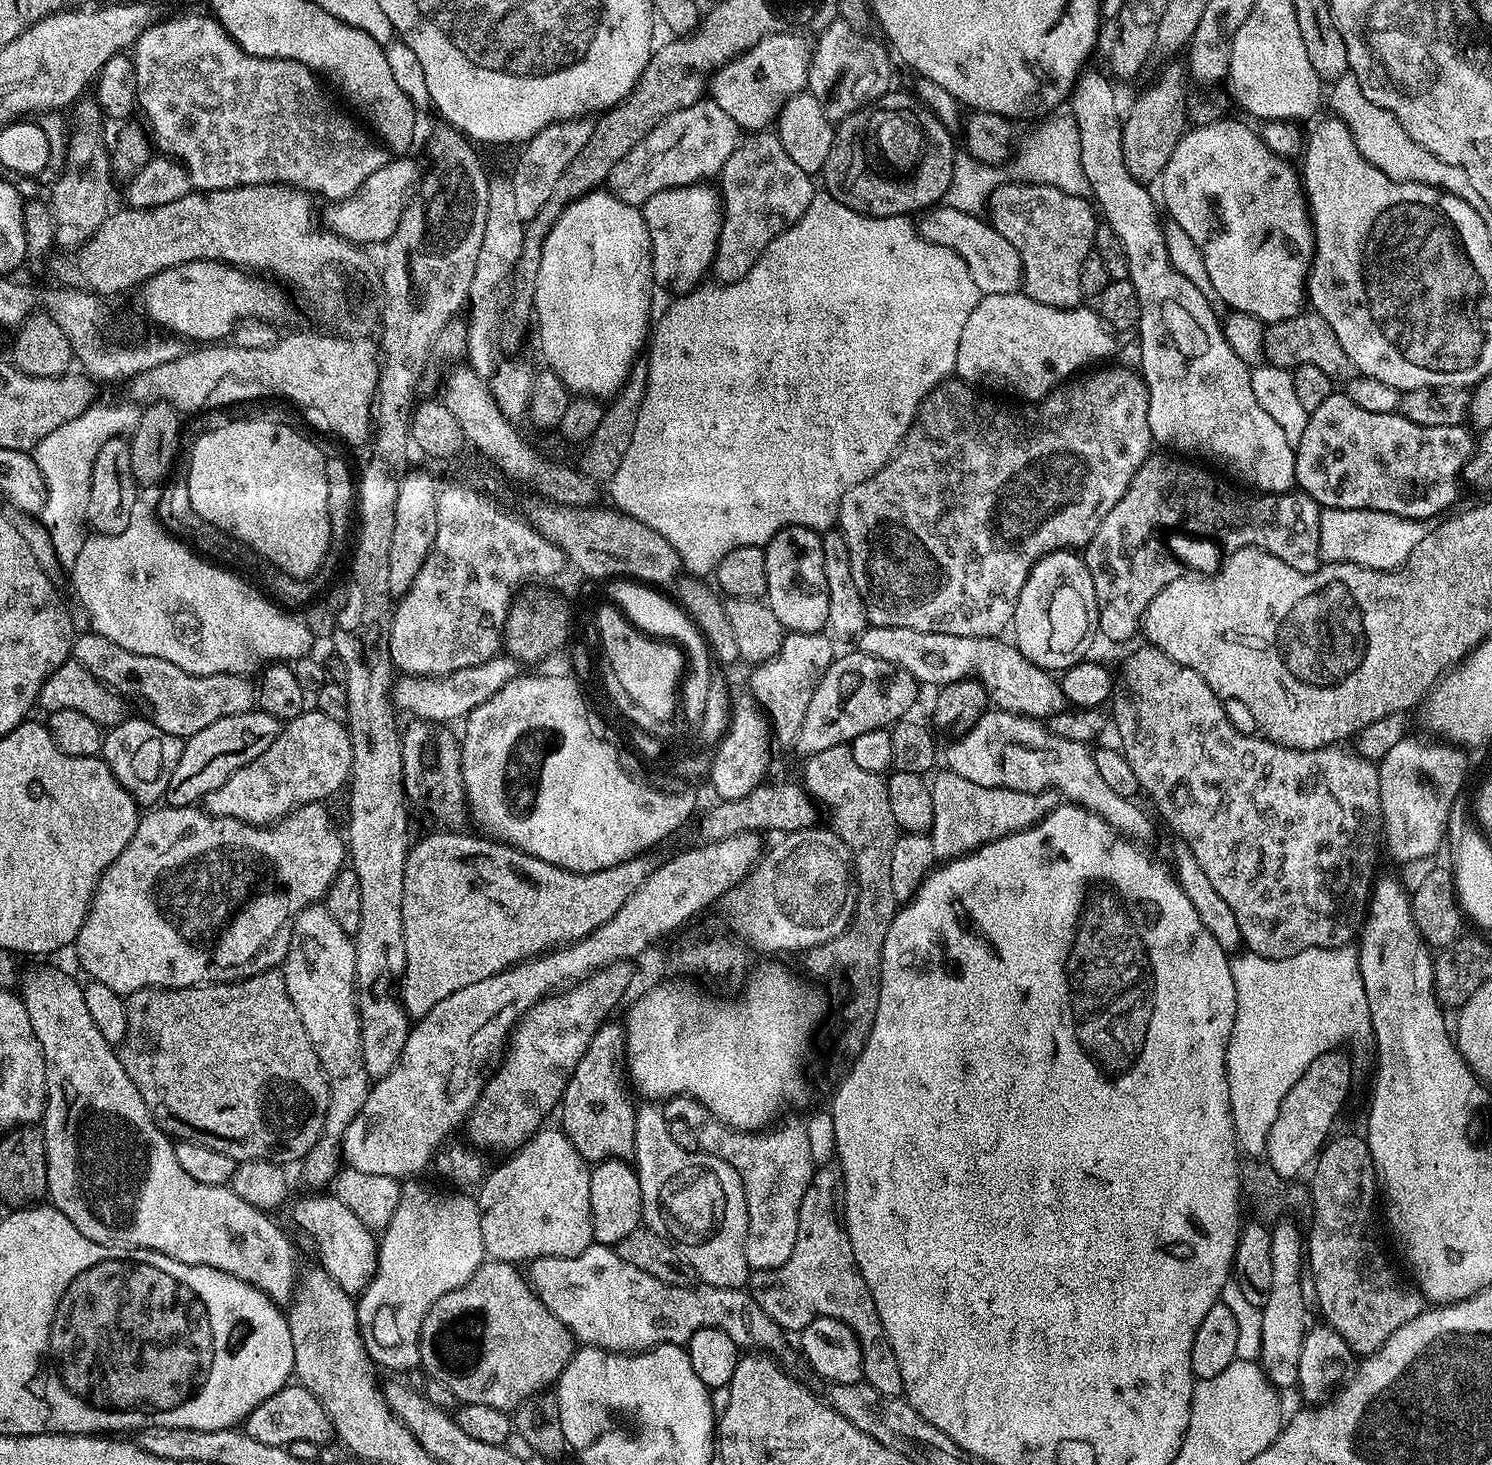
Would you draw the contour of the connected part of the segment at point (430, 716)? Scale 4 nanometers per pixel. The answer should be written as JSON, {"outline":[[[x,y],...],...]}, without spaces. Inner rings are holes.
{"outline":[[[497,654],[474,667],[463,667],[439,677],[401,675],[393,681],[390,699],[393,705],[410,713],[411,717],[431,724],[444,724],[467,717],[474,709],[488,701],[506,684],[521,675],[519,661],[507,654]]]}

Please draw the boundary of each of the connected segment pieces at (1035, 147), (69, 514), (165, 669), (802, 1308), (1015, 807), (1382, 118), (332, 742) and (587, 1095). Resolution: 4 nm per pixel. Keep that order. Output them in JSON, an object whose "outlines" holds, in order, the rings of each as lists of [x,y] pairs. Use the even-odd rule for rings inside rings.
{"outlines":[[[[1060,114],[1049,115],[1047,119],[1040,122],[1045,122],[1045,124],[1038,125],[1029,134],[1028,141],[1020,148],[1020,153],[1018,153],[1018,148],[1015,155],[1003,167],[982,164],[980,161],[971,158],[957,159],[952,165],[953,185],[959,186],[959,184],[964,184],[964,192],[968,196],[987,198],[992,195],[997,186],[1005,183],[1007,177],[1012,182],[1052,184],[1066,194],[1087,197],[1089,195],[1088,183],[1086,182],[1086,174],[1082,170],[1080,135],[1078,134],[1076,120],[1071,114],[1064,114],[1064,116],[1056,115]],[[1003,171],[1008,176],[1004,176]]],[[[94,402],[89,405],[82,415],[76,416],[70,422],[66,422],[56,430],[51,431],[42,442],[36,445],[33,451],[32,457],[43,476],[45,488],[45,498],[40,508],[40,521],[51,538],[51,544],[54,546],[61,567],[65,569],[70,570],[74,562],[78,560],[78,555],[81,554],[88,537],[88,528],[85,522],[87,521],[86,516],[91,492],[91,472],[95,458],[106,439],[123,435],[125,433],[123,431],[124,427],[127,424],[127,418],[120,416],[118,407],[112,404]]],[[[95,630],[87,631],[73,639],[71,659],[84,666],[94,679],[129,701],[141,700],[148,707],[147,715],[152,723],[166,730],[166,734],[187,738],[227,715],[253,711],[256,688],[248,676],[237,676],[235,672],[193,676],[174,666],[174,662],[166,662],[166,658],[127,652]]],[[[835,1163],[824,1164],[815,1169],[802,1194],[802,1202],[798,1206],[798,1224],[794,1248],[790,1250],[790,1258],[782,1262],[777,1268],[758,1268],[751,1273],[746,1285],[747,1291],[762,1306],[762,1310],[785,1333],[799,1333],[801,1328],[814,1318],[829,1316],[838,1318],[846,1326],[854,1330],[854,1334],[860,1340],[860,1347],[864,1349],[864,1366],[866,1369],[866,1382],[874,1386],[884,1396],[900,1396],[903,1393],[902,1374],[896,1365],[894,1350],[884,1333],[882,1318],[878,1318],[878,1310],[874,1306],[874,1298],[870,1298],[870,1290],[862,1278],[862,1274],[856,1268],[854,1262],[854,1250],[848,1241],[848,1233],[845,1232],[842,1223],[842,1212],[838,1207],[838,1201],[842,1196],[842,1177],[840,1169]]],[[[947,770],[938,772],[930,780],[932,794],[930,835],[934,854],[944,862],[974,852],[984,844],[991,844],[998,838],[1009,836],[1011,832],[1029,828],[1047,812],[1051,812],[1062,800],[1060,793],[1055,790],[1023,792],[1009,788],[991,788],[966,782],[966,778]]],[[[1351,74],[1338,78],[1331,85],[1332,108],[1339,119],[1346,122],[1362,158],[1366,158],[1382,174],[1386,174],[1392,180],[1409,180],[1415,184],[1429,184],[1432,188],[1443,188],[1446,192],[1456,192],[1469,187],[1466,174],[1460,167],[1454,164],[1447,164],[1442,158],[1430,154],[1394,118],[1392,112],[1385,108],[1379,108],[1366,94],[1362,94],[1362,86],[1358,84],[1358,78]]],[[[305,710],[298,718],[287,721],[281,727],[274,742],[270,742],[270,746],[266,746],[266,750],[262,750],[254,762],[232,773],[222,786],[218,786],[202,800],[202,804],[213,816],[229,816],[247,824],[271,826],[304,804],[327,801],[327,796],[334,795],[340,787],[341,791],[349,783],[351,774],[352,752],[348,749],[347,727],[326,714]]],[[[601,1023],[594,1038],[590,1038],[590,1046],[586,1046],[586,1054],[582,1054],[578,1066],[574,1066],[574,1074],[569,1078],[558,1105],[559,1127],[574,1150],[578,1150],[581,1158],[589,1162],[631,1161],[636,1154],[634,1130],[637,1105],[628,1101],[628,1092],[624,1089],[625,1077],[622,1075],[626,1028],[623,1023],[612,1023]]]]}

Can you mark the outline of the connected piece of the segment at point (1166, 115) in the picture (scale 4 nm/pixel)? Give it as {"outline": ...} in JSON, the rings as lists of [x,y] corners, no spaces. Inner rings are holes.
{"outline":[[[1168,62],[1164,69],[1160,72],[1160,77],[1157,78],[1156,84],[1152,84],[1148,89],[1145,90],[1144,93],[1141,94],[1140,97],[1137,98],[1136,101],[1132,104],[1132,109],[1127,109],[1126,115],[1122,120],[1122,127],[1124,133],[1122,134],[1122,158],[1126,162],[1126,170],[1130,170],[1130,174],[1135,180],[1141,182],[1149,182],[1148,180],[1155,181],[1157,177],[1159,177],[1160,173],[1163,172],[1164,167],[1166,166],[1166,162],[1170,160],[1170,154],[1174,152],[1174,146],[1176,143],[1180,141],[1180,137],[1184,135],[1186,131],[1186,113],[1188,110],[1188,89],[1186,87],[1186,68],[1183,63],[1180,64],[1172,64],[1176,62]]]}

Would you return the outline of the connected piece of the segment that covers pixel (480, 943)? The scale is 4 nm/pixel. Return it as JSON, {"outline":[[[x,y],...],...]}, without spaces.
{"outline":[[[464,830],[440,831],[444,832],[432,832],[429,836],[422,837],[417,844],[415,841],[409,847],[404,881],[402,882],[402,930],[406,942],[406,954],[404,955],[404,971],[402,973],[404,985],[401,986],[400,992],[398,991],[398,996],[404,1005],[404,1011],[412,1018],[426,1015],[431,1008],[438,1006],[438,1002],[442,1002],[442,998],[454,994],[454,990],[462,990],[462,986],[470,986],[470,982],[480,982],[482,978],[490,978],[494,974],[512,967],[513,964],[527,962],[557,946],[564,946],[569,942],[584,939],[595,928],[600,928],[606,923],[611,916],[618,914],[618,910],[622,910],[626,898],[630,898],[630,894],[634,894],[634,890],[638,890],[638,886],[642,886],[642,882],[646,882],[646,878],[650,878],[654,867],[651,855],[641,854],[597,872],[571,872],[565,868],[554,866],[550,862],[542,862],[537,856],[522,852],[520,849],[512,847],[511,844],[485,838],[480,834],[467,836],[466,833],[460,832]]]}

